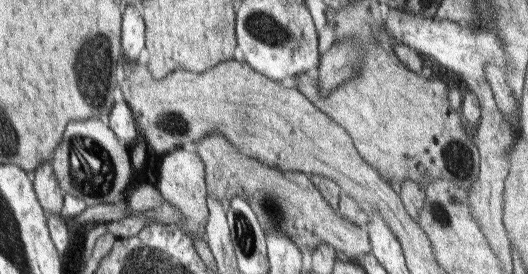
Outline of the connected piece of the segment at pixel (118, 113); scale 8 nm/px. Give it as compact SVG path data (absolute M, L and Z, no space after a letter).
M119 94L115 98L111 112L109 112L107 123L123 145L130 148L138 142L137 138L141 134L137 130L137 119L135 119L131 107Z

